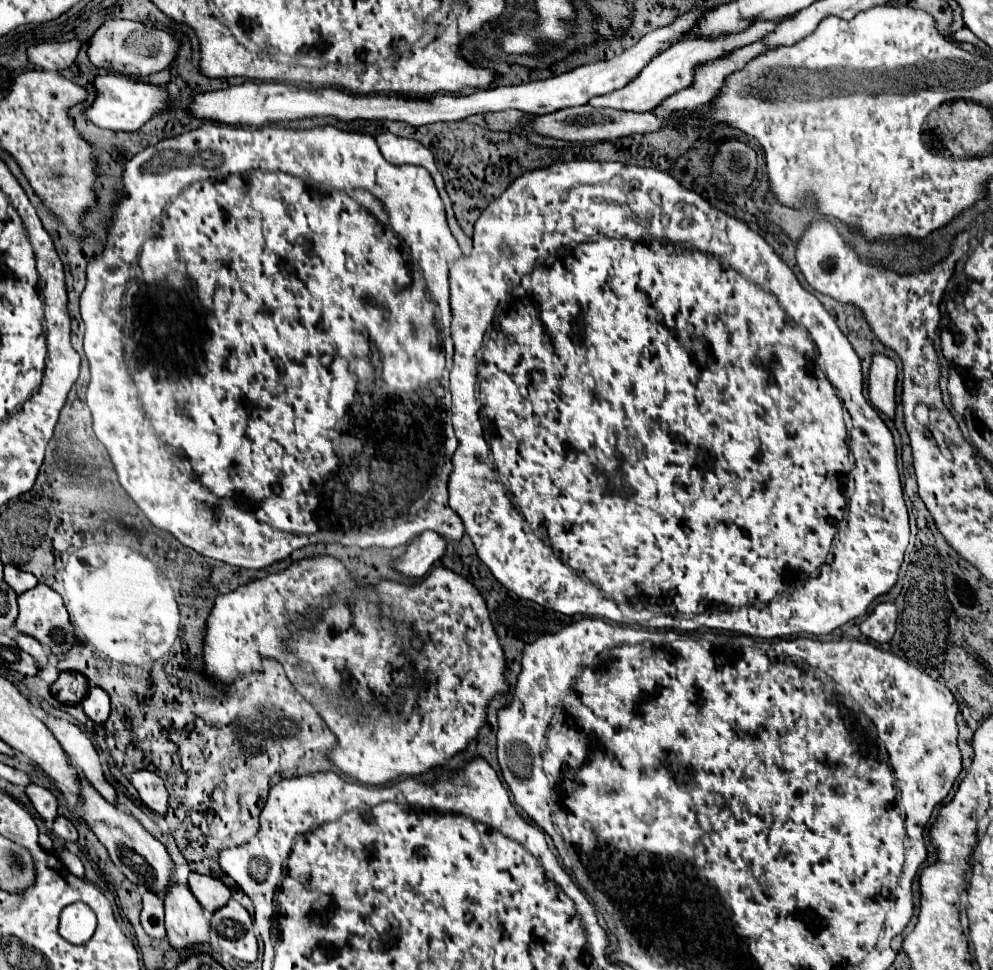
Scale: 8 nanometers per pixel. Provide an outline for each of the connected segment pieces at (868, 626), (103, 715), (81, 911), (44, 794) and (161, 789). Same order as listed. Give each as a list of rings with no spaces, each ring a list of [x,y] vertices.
[[[880,602],[872,614],[860,624],[860,630],[866,638],[874,642],[890,642],[896,632],[896,604],[894,602]]]
[[[92,686],[88,690],[88,696],[82,700],[82,708],[94,722],[106,722],[110,716],[110,696],[102,688]]]
[[[82,902],[66,906],[60,914],[60,934],[75,945],[88,942],[96,930],[94,912]]]
[[[30,784],[26,788],[26,794],[28,794],[30,802],[34,804],[36,812],[46,822],[52,822],[58,816],[58,800],[56,800],[56,796],[50,790],[46,790],[44,786],[38,786],[38,784]]]
[[[136,770],[136,772],[132,772],[130,780],[150,810],[154,810],[160,816],[166,814],[168,792],[166,792],[164,780],[158,774],[154,774],[150,770]]]

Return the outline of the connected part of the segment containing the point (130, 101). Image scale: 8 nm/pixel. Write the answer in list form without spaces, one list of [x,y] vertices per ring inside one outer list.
[[[120,74],[96,76],[94,88],[96,88],[96,98],[90,106],[86,106],[84,116],[98,128],[108,128],[108,130],[126,130],[126,132],[138,130],[144,122],[148,122],[154,116],[156,110],[162,110],[168,100],[164,88],[146,82],[134,82]]]

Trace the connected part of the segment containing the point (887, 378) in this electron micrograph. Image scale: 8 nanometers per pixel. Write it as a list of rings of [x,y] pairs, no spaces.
[[[880,352],[872,354],[870,376],[868,376],[868,396],[870,402],[888,414],[894,416],[894,392],[896,392],[896,362]]]

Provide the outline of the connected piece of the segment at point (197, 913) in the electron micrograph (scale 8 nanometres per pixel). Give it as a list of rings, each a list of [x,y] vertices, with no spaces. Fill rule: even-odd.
[[[172,882],[164,896],[164,912],[166,912],[166,930],[170,944],[190,950],[202,950],[208,944],[210,920],[202,904],[194,898],[188,884]]]

